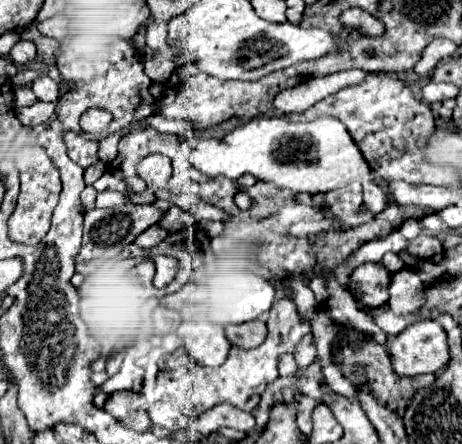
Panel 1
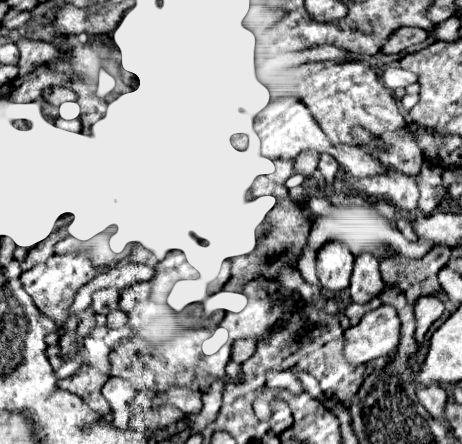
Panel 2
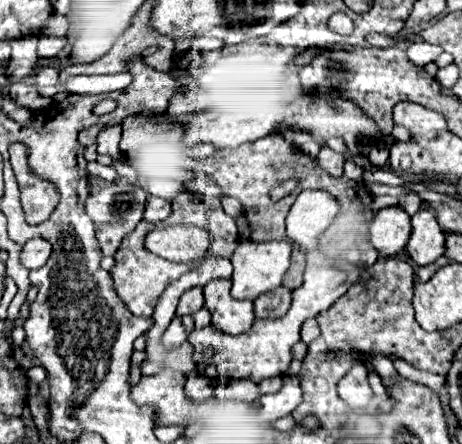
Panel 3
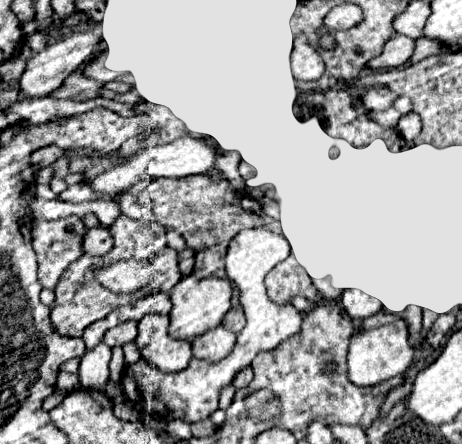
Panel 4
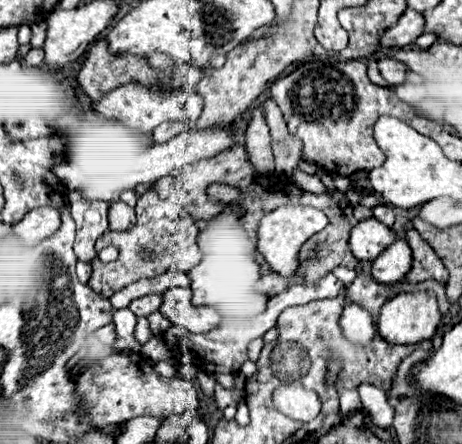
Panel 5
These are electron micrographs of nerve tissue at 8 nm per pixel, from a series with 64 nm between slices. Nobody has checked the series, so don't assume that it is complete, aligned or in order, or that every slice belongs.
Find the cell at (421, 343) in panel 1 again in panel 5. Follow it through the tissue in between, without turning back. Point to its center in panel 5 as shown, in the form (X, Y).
(413, 317)

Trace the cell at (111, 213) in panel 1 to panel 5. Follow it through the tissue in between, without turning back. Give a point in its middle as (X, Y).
(91, 220)

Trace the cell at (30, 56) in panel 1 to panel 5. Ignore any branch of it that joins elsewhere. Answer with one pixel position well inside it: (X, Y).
(4, 44)

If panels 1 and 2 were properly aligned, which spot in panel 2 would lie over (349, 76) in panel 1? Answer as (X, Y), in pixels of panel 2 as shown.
(314, 48)

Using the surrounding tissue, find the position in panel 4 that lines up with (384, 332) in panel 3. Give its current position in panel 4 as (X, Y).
(315, 387)

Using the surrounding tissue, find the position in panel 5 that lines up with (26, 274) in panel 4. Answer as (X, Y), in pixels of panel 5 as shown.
(64, 239)

